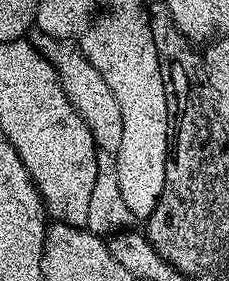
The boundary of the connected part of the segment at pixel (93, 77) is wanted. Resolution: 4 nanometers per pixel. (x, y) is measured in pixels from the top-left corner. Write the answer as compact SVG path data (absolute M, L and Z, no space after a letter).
M34 28L27 35L29 43L57 69L61 86L67 92L71 104L79 112L79 116L87 124L91 136L96 134L123 134L123 112L119 112L119 100L115 100L115 92L107 88L107 80L83 56L76 41L68 38L56 38L44 28Z

